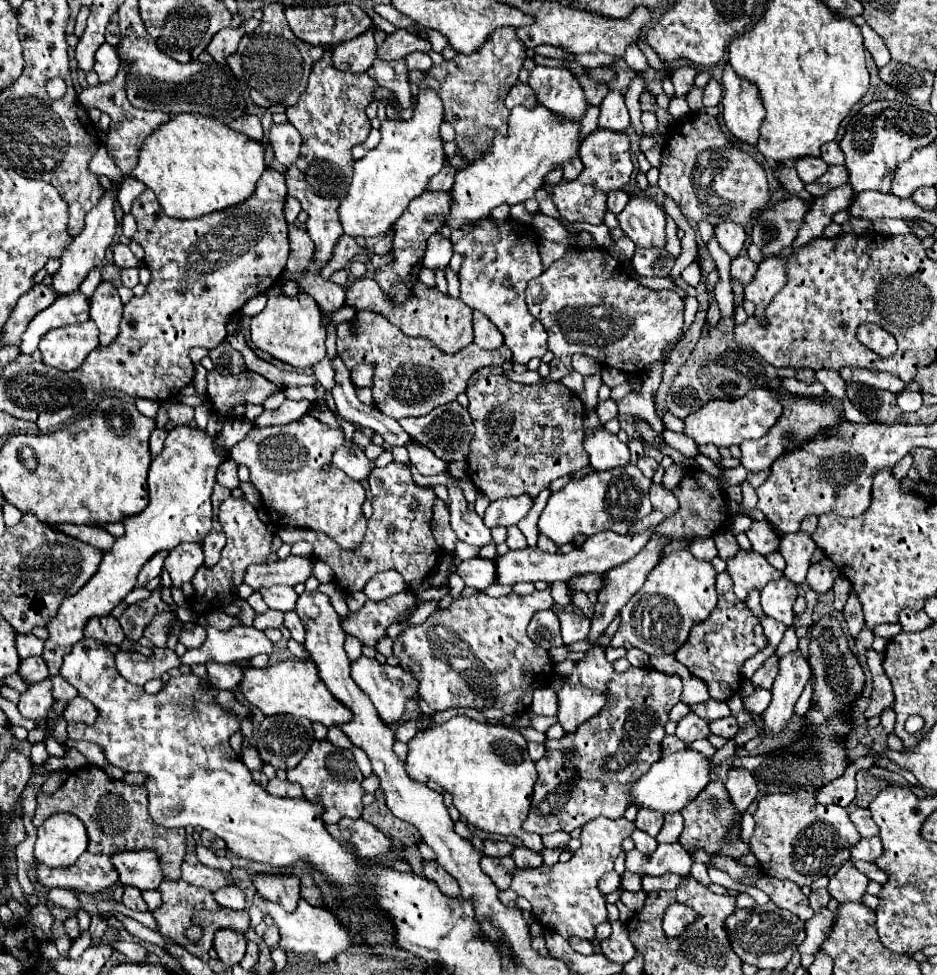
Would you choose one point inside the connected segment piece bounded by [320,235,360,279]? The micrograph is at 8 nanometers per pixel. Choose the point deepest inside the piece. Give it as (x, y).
(346, 248)

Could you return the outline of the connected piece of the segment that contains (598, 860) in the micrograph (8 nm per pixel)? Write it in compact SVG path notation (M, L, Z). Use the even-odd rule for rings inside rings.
M596 817L584 825L580 841L582 847L572 855L568 863L556 863L552 867L538 867L534 871L518 871L512 877L512 887L518 897L526 897L532 903L532 911L538 923L556 931L564 939L576 935L580 939L594 939L594 927L606 921L606 903L604 895L596 889L596 883L602 875L614 869L614 861L622 851L622 841L632 835L636 829L634 823L626 819L608 819Z

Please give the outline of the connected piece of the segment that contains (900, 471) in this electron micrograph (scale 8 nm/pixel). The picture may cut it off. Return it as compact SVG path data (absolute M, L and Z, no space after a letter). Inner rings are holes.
M906 455L898 465L894 465L894 469L892 469L892 477L896 479L896 481L904 481L906 479L906 473L910 471L910 467L912 467L912 457L910 455Z

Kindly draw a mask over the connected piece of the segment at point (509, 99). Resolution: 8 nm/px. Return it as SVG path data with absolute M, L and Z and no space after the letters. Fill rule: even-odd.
M516 83L508 95L506 95L506 107L512 109L516 105L526 105L526 107L534 107L536 103L536 95L532 93L532 89L528 87L528 83Z

